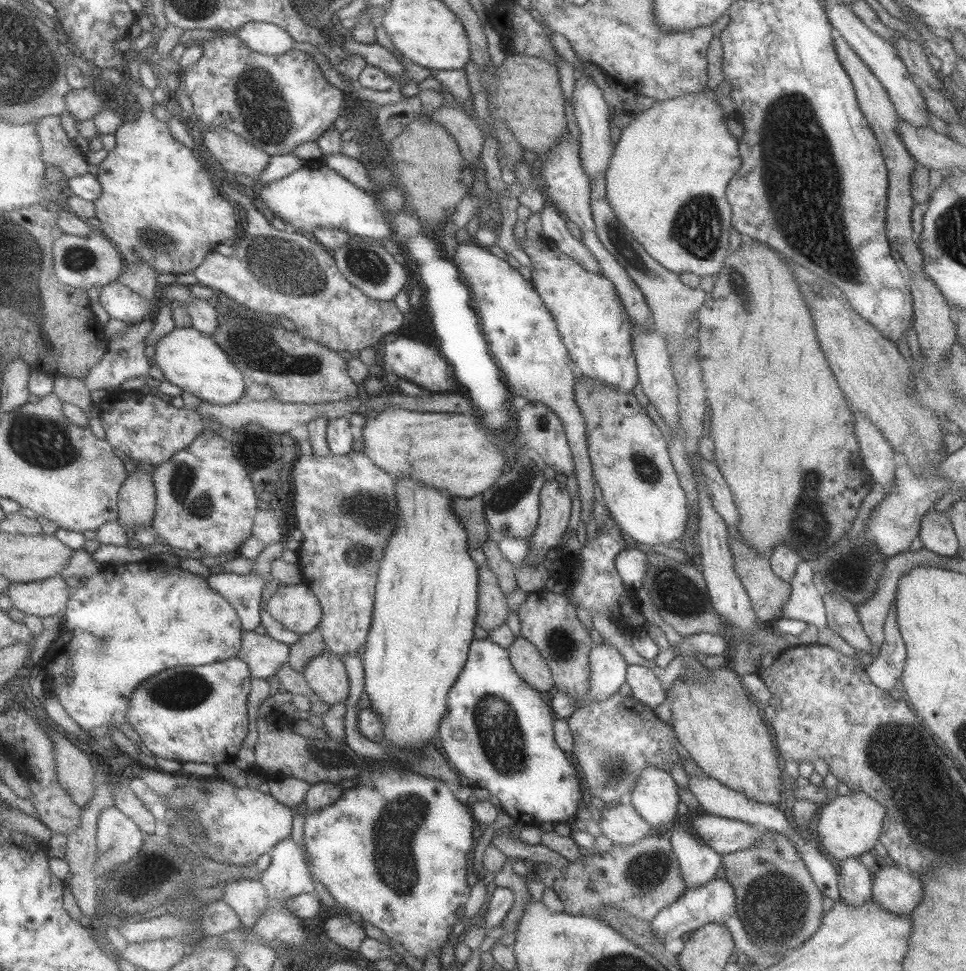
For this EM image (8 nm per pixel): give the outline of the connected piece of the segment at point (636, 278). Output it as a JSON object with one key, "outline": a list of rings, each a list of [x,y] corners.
{"outline":[[[604,172],[598,176],[590,191],[592,220],[595,224],[596,236],[600,240],[601,245],[607,250],[616,261],[625,268],[625,273],[629,275],[629,279],[637,284],[641,294],[644,295],[647,302],[650,316],[654,329],[664,338],[672,336],[673,339],[685,339],[686,328],[690,324],[690,318],[694,316],[696,310],[703,304],[706,292],[700,287],[695,289],[688,288],[685,284],[681,284],[677,275],[669,270],[663,269],[660,264],[649,257],[643,247],[633,239],[633,236],[623,225],[617,215],[613,215],[609,200],[605,198],[604,189]]]}

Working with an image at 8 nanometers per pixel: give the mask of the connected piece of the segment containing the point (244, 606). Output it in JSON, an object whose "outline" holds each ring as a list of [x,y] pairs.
{"outline":[[[212,570],[208,577],[209,586],[213,587],[233,604],[240,615],[242,626],[247,630],[257,631],[263,627],[260,613],[261,596],[267,582],[273,578],[270,573],[233,574],[221,570]]]}

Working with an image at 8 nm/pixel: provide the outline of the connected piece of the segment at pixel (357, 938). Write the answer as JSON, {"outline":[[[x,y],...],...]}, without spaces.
{"outline":[[[336,914],[327,919],[325,924],[325,932],[327,935],[340,947],[349,949],[351,951],[359,951],[362,947],[363,941],[367,938],[365,929],[351,916],[347,914]]]}

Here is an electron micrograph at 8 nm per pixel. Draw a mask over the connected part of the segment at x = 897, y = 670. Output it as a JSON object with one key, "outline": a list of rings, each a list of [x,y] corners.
{"outline":[[[894,604],[890,605],[884,625],[884,639],[877,656],[864,669],[869,683],[880,690],[891,691],[901,676],[906,657],[904,640],[897,628]]]}

